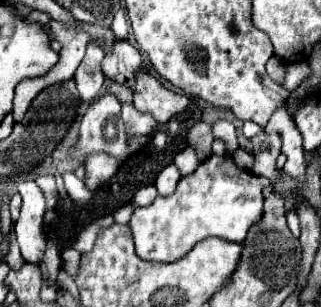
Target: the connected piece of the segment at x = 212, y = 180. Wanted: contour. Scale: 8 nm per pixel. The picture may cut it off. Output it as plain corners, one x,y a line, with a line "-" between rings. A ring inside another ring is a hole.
230,155
208,157
192,175
180,179
172,195
158,195
152,205
134,209
130,227
136,255
146,261
172,263
206,237
242,243
250,225
262,217
262,187
268,183
268,179
240,169

